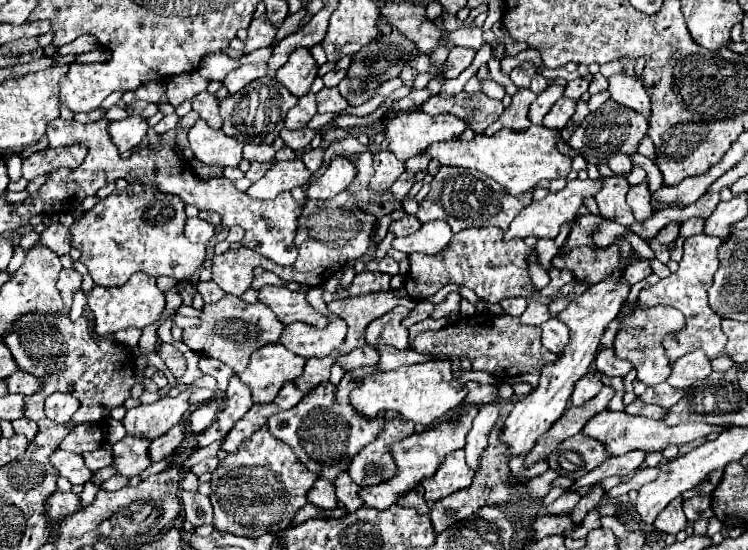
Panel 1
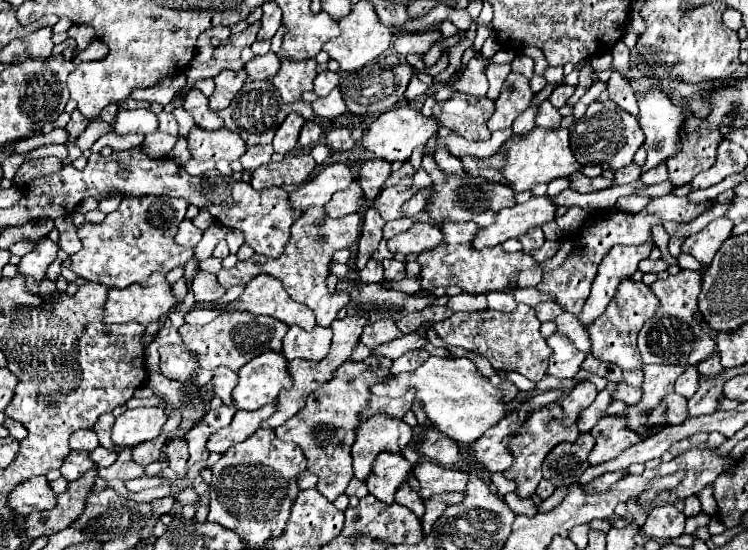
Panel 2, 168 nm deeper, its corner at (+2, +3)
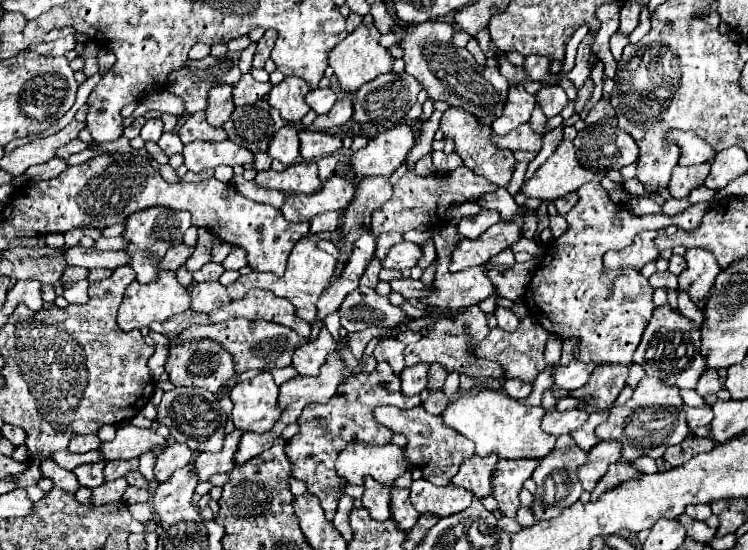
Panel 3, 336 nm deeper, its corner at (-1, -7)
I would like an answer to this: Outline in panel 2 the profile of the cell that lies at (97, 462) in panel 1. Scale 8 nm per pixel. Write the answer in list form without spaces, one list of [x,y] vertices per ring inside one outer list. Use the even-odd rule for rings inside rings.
[[[101,445],[97,449],[93,449],[89,455],[91,455],[91,459],[95,461],[97,467],[109,467],[117,459],[117,453],[115,451],[109,451],[109,449],[101,447]]]

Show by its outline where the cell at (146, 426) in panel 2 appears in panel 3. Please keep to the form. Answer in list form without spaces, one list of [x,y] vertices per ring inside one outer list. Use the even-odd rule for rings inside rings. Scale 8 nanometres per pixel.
[[[126,423],[118,427],[114,441],[102,443],[100,453],[104,461],[116,461],[116,459],[134,459],[146,451],[150,451],[154,445],[164,445],[164,437],[152,433],[150,429],[138,429],[132,423]]]

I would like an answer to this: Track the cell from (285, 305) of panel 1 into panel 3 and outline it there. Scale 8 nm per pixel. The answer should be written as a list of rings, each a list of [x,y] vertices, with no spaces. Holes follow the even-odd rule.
[[[252,289],[242,299],[232,299],[226,307],[209,314],[212,324],[244,317],[244,319],[262,319],[272,321],[284,327],[294,329],[302,337],[310,337],[310,325],[296,317],[294,305],[282,297],[276,297],[272,291]]]

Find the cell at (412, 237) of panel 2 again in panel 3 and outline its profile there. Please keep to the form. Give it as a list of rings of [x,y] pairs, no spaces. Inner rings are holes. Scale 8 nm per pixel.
[[[400,241],[388,249],[386,257],[382,259],[382,267],[384,269],[398,269],[398,271],[412,269],[418,263],[420,255],[422,253],[420,253],[418,245],[408,243],[408,241]]]

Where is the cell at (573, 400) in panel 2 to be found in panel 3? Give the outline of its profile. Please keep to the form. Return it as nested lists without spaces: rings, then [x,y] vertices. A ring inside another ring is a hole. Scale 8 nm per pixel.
[[[570,409],[570,411],[552,411],[546,413],[542,419],[542,429],[550,435],[570,435],[574,429],[582,427],[588,419],[586,411],[580,409]]]

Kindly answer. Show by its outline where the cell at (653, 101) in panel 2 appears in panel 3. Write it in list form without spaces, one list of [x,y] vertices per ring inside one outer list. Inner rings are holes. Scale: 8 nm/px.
[[[670,131],[668,139],[672,143],[678,143],[682,147],[680,155],[680,165],[698,165],[698,163],[708,163],[714,159],[716,151],[694,131]]]

